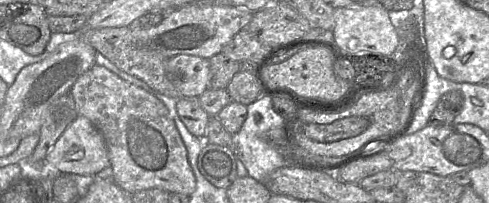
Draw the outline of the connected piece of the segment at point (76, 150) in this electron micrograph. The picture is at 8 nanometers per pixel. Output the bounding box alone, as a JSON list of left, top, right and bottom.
[46,115,110,175]

